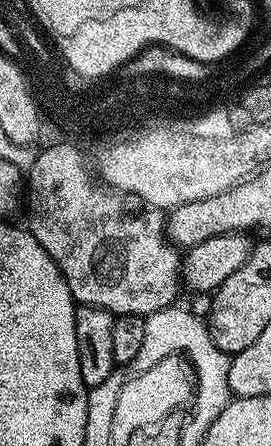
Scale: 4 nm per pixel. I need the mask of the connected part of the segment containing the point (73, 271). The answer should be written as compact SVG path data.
M58 142L55 146L50 146L47 150L38 150L34 156L34 162L28 168L28 210L30 206L30 223L28 229L36 241L40 244L40 248L44 248L44 252L48 252L48 256L52 256L52 260L56 264L56 268L60 268L60 272L64 276L64 280L68 284L68 288L72 292L75 303L78 306L95 306L96 308L104 308L112 315L127 314L128 316L140 316L146 318L151 314L166 310L168 307L175 305L178 290L180 291L180 254L172 245L166 236L166 218L163 211L158 208L143 209L143 214L126 214L126 206L123 195L119 191L103 184L91 170L86 167L86 158L73 146L70 142Z

